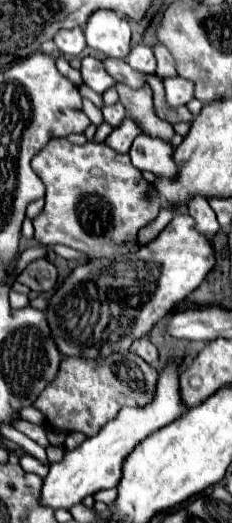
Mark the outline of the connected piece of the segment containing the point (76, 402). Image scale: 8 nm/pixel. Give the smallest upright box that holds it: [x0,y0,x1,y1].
[33,354,157,438]

